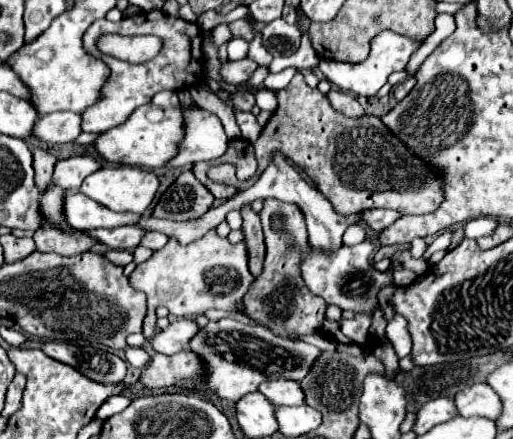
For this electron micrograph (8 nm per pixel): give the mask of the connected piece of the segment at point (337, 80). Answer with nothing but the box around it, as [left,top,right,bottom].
[319,31,425,97]

